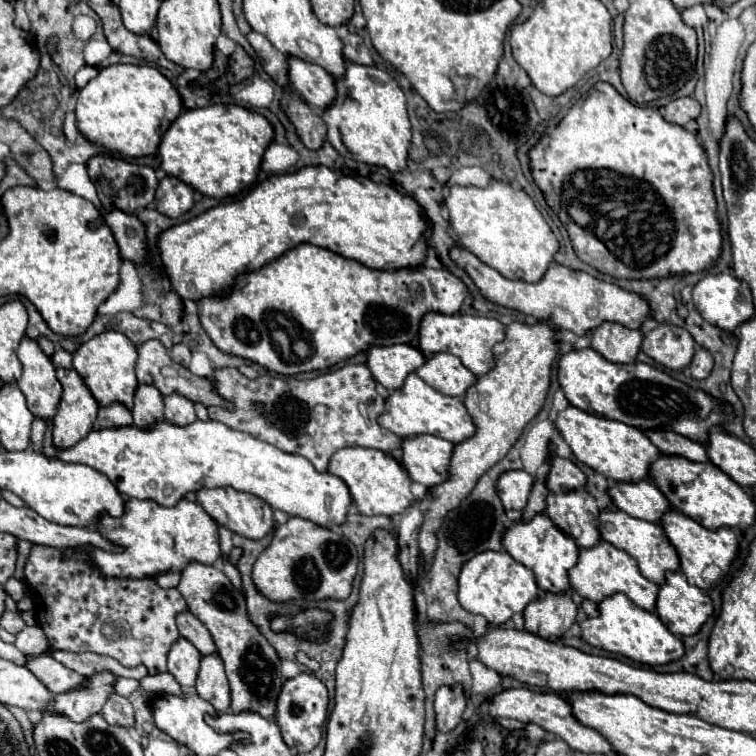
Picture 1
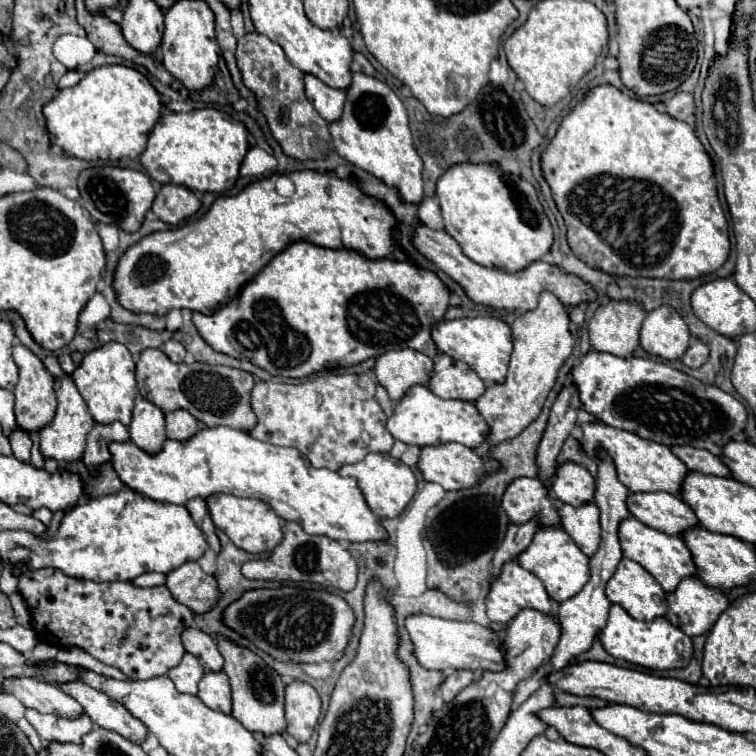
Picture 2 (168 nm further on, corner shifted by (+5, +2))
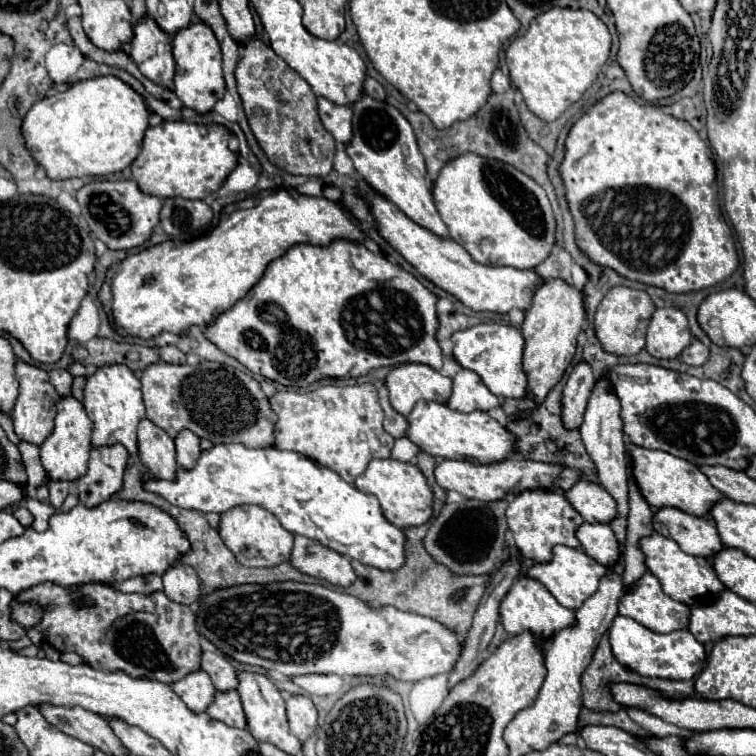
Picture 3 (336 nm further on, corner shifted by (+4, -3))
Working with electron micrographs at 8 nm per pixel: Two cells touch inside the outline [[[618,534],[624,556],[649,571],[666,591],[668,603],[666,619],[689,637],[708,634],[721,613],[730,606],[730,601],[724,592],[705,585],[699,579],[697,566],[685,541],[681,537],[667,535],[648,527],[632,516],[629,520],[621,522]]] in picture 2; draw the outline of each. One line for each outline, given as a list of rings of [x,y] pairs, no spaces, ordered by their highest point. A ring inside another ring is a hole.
[[[632,516],[629,517],[629,520],[621,522],[618,534],[620,534],[624,556],[649,571],[667,594],[675,591],[685,577],[697,576],[697,566],[693,561],[692,553],[681,537],[657,531]]]
[[[699,576],[685,577],[679,583],[677,589],[667,594],[668,611],[666,619],[676,625],[689,637],[708,634],[713,624],[719,619],[723,611],[730,606],[730,601],[725,593],[714,587],[705,585]]]

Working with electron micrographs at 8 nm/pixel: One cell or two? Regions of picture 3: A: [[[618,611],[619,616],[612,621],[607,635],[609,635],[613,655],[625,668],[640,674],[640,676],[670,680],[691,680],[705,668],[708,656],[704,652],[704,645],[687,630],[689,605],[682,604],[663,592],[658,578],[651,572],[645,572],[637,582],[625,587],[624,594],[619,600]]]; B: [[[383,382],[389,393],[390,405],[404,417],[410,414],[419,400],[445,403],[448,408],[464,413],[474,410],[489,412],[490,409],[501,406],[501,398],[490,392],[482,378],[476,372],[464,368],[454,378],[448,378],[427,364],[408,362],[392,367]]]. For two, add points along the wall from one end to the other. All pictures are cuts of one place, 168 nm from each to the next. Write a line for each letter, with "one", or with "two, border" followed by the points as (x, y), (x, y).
A: two, border (619, 615), (631, 617), (653, 631), (661, 633), (674, 629), (686, 629)
B: two, border (451, 378), (451, 392), (445, 402)

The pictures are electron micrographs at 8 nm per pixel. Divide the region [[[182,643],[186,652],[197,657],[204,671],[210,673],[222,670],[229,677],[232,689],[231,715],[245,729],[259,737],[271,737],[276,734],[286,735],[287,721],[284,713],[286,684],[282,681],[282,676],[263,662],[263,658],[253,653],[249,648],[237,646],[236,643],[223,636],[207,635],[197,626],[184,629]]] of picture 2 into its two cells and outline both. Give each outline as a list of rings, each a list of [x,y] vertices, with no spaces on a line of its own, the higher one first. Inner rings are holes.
[[[192,626],[184,629],[182,643],[186,652],[197,657],[201,666],[203,666],[203,670],[207,673],[218,672],[223,669],[223,656],[212,635],[207,635],[197,626]]]
[[[223,636],[214,637],[223,656],[224,666],[222,671],[230,679],[232,689],[233,717],[259,737],[271,737],[276,734],[286,735],[287,721],[284,708],[284,691],[286,684],[282,676],[278,675],[272,667],[263,662],[256,653],[249,648],[242,648],[236,643],[225,639]]]

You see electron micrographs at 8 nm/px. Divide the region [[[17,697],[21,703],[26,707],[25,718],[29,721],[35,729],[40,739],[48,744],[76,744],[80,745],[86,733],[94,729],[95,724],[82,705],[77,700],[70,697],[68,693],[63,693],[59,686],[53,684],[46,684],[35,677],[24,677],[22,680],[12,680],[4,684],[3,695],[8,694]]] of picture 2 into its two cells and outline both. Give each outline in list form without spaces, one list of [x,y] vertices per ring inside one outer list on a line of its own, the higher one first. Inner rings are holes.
[[[38,676],[5,683],[3,695],[9,693],[17,697],[26,708],[35,709],[38,713],[70,720],[76,720],[85,714],[85,710],[77,700],[68,693],[63,693],[59,686],[46,684]]]
[[[26,708],[25,718],[35,729],[40,739],[48,744],[80,745],[86,733],[94,729],[95,724],[87,714],[76,720],[38,713],[35,709]]]

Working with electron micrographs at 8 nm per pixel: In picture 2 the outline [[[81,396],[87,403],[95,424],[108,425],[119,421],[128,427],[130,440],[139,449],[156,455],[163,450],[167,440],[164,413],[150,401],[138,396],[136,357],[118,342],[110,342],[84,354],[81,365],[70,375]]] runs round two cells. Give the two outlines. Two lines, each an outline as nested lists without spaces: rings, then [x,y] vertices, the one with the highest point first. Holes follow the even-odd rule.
[[[110,342],[84,354],[81,365],[70,375],[87,403],[95,424],[108,425],[119,421],[125,427],[131,424],[133,408],[138,397],[136,357],[118,342]]]
[[[141,396],[136,398],[128,431],[132,443],[149,455],[160,453],[168,438],[164,413]]]

